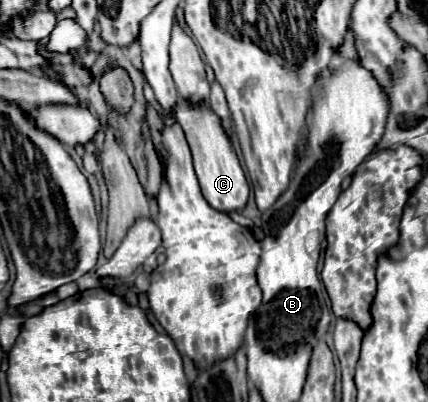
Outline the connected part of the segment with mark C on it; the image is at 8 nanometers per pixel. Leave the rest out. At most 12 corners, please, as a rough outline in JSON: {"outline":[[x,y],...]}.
{"outline":[[179,102],[205,200],[241,212],[249,184],[207,104]]}

